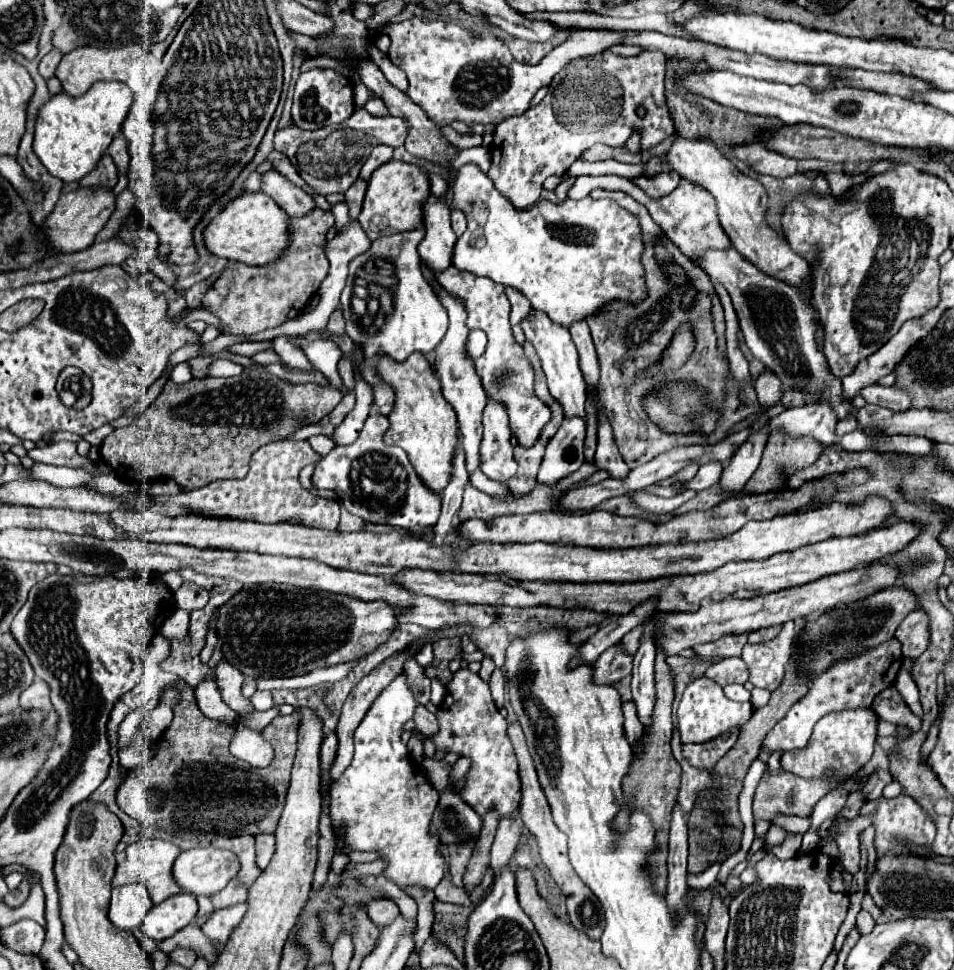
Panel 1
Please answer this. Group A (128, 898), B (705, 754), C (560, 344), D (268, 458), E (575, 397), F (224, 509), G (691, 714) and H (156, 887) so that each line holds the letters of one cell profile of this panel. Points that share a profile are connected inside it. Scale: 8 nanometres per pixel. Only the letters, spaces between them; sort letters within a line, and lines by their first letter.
A
B
C E
D F
G
H

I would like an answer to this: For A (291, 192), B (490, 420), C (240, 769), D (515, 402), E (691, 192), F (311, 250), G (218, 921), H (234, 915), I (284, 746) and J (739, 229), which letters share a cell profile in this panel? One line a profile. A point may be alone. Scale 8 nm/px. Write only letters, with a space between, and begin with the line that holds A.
A
B
C I
D
E
F
G H
J

